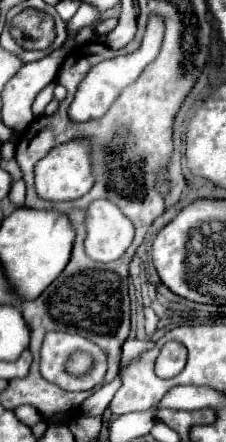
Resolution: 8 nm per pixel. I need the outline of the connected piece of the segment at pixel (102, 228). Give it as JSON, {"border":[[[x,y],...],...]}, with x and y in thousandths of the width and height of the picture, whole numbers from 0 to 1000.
{"border":[[[407,457],[381,475],[372,507],[389,511],[389,538],[372,538],[381,575],[425,593],[478,595],[522,588],[593,538],[593,516],[575,498],[540,484],[522,493],[522,466],[496,457]]]}

